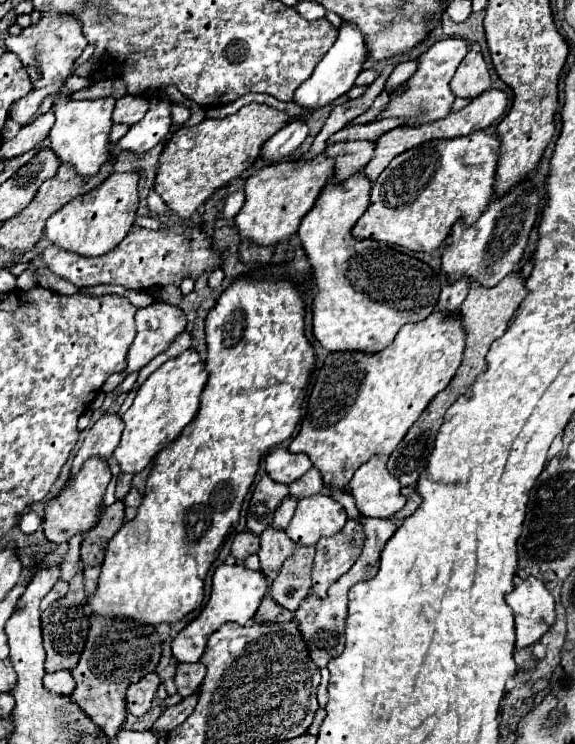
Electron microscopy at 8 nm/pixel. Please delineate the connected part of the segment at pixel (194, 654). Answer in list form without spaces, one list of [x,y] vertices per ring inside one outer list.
[[[220,564],[212,578],[212,594],[204,610],[196,620],[192,620],[172,642],[172,654],[178,662],[198,662],[208,638],[224,624],[224,622],[236,622],[240,626],[246,626],[254,612],[260,606],[260,600],[264,598],[268,590],[268,580],[264,578],[262,570],[248,570],[242,564]]]

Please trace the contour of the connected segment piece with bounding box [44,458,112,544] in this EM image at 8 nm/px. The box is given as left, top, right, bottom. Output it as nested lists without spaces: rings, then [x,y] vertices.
[[[90,458],[80,468],[80,474],[76,478],[68,480],[58,496],[50,498],[44,506],[44,534],[50,542],[62,544],[68,542],[74,534],[90,530],[98,522],[98,504],[102,502],[102,496],[106,492],[106,486],[110,482],[110,466],[106,458]]]

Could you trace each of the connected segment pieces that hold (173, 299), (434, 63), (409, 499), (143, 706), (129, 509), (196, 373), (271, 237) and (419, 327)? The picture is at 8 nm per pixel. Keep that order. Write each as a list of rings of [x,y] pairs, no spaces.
[[[176,284],[166,286],[156,294],[156,300],[162,300],[162,302],[174,304],[174,306],[180,306],[180,298],[182,298],[182,292],[180,292],[180,286],[176,286]]]
[[[438,40],[434,46],[430,46],[424,54],[418,56],[418,68],[410,76],[410,80],[404,84],[404,92],[400,96],[394,96],[384,110],[374,118],[374,122],[384,120],[384,118],[402,118],[402,126],[420,126],[428,122],[436,122],[446,118],[452,112],[452,102],[454,94],[450,90],[450,80],[462,62],[462,58],[468,52],[468,42],[466,40]]]
[[[404,486],[404,488],[402,488],[402,494],[406,496],[406,506],[392,518],[394,522],[402,522],[404,518],[408,518],[408,516],[420,506],[420,502],[422,502],[422,498],[420,498],[416,486]]]
[[[156,672],[146,674],[140,682],[130,684],[128,692],[126,692],[126,708],[130,714],[134,716],[144,716],[154,700],[156,688],[160,686],[160,676]]]
[[[132,488],[128,492],[128,496],[124,498],[124,504],[126,504],[126,520],[132,520],[136,516],[136,510],[138,510],[140,502],[142,502],[142,494],[138,492],[138,488]]]
[[[194,348],[186,350],[184,354],[166,360],[156,372],[152,372],[146,382],[140,386],[134,404],[122,414],[124,432],[122,440],[116,446],[112,458],[120,466],[124,474],[138,474],[142,472],[154,456],[168,446],[180,430],[190,424],[198,412],[198,400],[208,382],[208,372],[200,356]]]
[[[318,156],[312,162],[284,160],[258,168],[246,180],[246,202],[234,218],[240,238],[256,242],[258,246],[278,246],[288,242],[294,232],[298,232],[302,218],[312,210],[318,196],[326,188],[330,176],[334,174],[332,168],[334,162],[326,156]]]
[[[432,312],[428,318],[404,324],[396,334],[394,342],[376,354],[364,352],[330,352],[324,366],[318,372],[314,388],[310,392],[306,416],[300,426],[300,434],[292,440],[290,452],[304,452],[310,456],[312,464],[320,470],[326,486],[344,488],[356,468],[374,454],[390,456],[402,442],[406,430],[418,420],[428,402],[448,386],[456,374],[466,342],[466,330],[460,314],[440,314]]]

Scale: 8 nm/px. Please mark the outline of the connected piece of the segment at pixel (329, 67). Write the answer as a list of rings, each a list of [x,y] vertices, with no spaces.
[[[342,24],[340,32],[338,32],[338,38],[334,42],[334,46],[326,52],[326,56],[318,62],[318,66],[314,68],[314,74],[296,88],[296,94],[294,94],[294,102],[304,110],[304,112],[318,112],[322,110],[324,106],[328,106],[330,102],[334,102],[338,96],[346,94],[358,72],[362,70],[362,64],[366,60],[366,54],[368,54],[368,48],[366,48],[366,42],[364,42],[364,36],[362,32],[356,28],[356,26],[350,26],[350,24]]]

